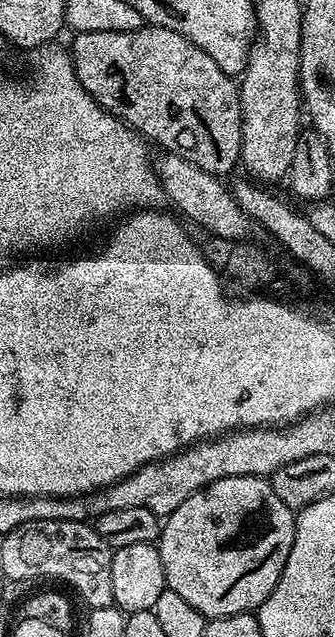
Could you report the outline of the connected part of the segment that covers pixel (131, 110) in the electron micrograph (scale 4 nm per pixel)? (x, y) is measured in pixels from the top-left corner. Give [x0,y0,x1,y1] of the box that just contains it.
[68,24,242,176]

